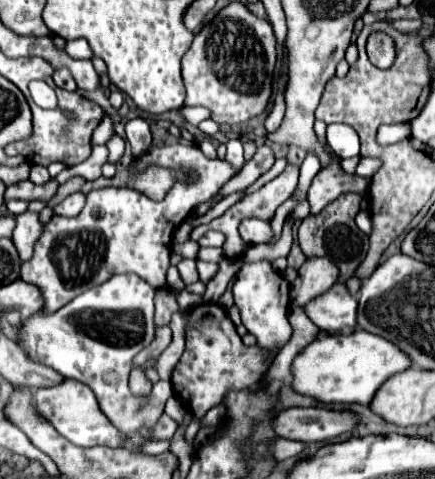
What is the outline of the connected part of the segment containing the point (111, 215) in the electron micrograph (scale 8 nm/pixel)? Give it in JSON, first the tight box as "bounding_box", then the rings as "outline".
{"bounding_box":[21,145,239,311],"outline":[[[197,145],[151,147],[143,159],[135,159],[137,167],[149,163],[171,163],[173,171],[193,171],[195,179],[177,181],[161,201],[149,199],[131,187],[105,187],[87,193],[85,207],[73,219],[53,215],[43,227],[41,239],[33,247],[33,257],[21,265],[21,279],[41,289],[45,297],[45,311],[57,311],[83,291],[105,283],[115,273],[137,273],[153,289],[165,285],[165,273],[171,257],[171,237],[193,209],[211,199],[219,189],[239,171],[219,159],[207,159]]]}

